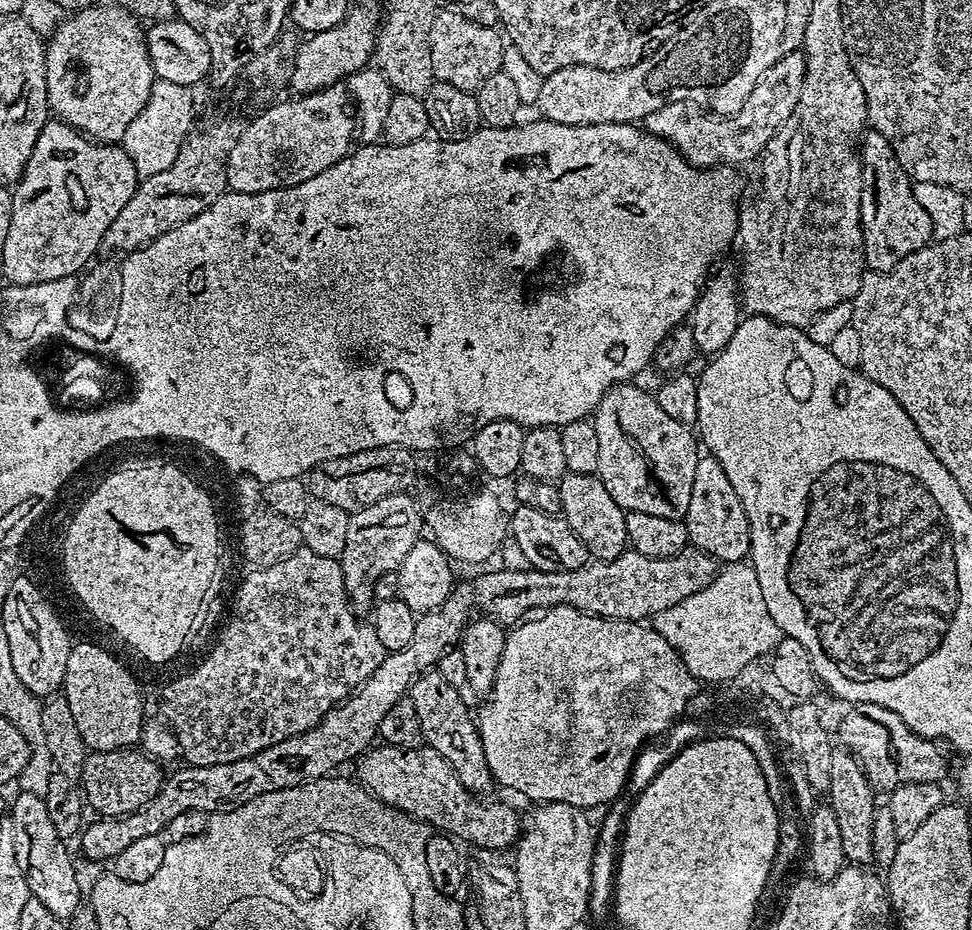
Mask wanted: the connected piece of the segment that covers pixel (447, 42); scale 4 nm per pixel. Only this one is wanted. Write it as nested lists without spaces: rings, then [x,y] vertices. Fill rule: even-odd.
[[[437,11],[434,26],[430,26],[430,54],[436,80],[458,86],[458,90],[475,93],[482,86],[482,82],[490,78],[490,74],[503,69],[505,37],[499,27],[482,26],[466,18],[461,12],[447,11]]]

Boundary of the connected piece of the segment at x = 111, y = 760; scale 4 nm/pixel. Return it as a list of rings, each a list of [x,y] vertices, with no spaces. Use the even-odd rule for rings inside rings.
[[[119,748],[109,752],[92,752],[84,760],[84,768],[78,777],[79,787],[86,801],[87,807],[92,808],[104,818],[113,816],[125,816],[131,812],[137,812],[142,806],[146,806],[158,794],[160,785],[164,783],[165,773],[160,773],[161,761],[152,759],[143,750],[133,750],[132,748]]]

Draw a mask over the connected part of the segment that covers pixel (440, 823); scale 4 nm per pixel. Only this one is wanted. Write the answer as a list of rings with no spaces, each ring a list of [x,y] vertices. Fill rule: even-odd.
[[[381,743],[373,746],[359,757],[360,776],[358,780],[367,788],[376,799],[381,800],[390,808],[405,812],[416,820],[422,820],[429,829],[440,834],[447,834],[465,845],[473,844],[476,848],[508,848],[519,841],[522,835],[522,816],[515,812],[508,804],[487,804],[487,799],[481,798],[477,793],[466,790],[462,782],[458,782],[458,774],[454,774],[454,766],[438,754],[438,750],[427,746],[419,748],[399,748],[393,744]]]

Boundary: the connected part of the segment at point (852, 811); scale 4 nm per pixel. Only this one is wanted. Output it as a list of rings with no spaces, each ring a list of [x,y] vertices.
[[[847,750],[833,751],[830,758],[830,786],[826,793],[827,803],[838,818],[838,827],[842,838],[842,854],[852,866],[868,866],[873,863],[874,854],[874,818],[878,807],[877,793],[869,784],[862,766]]]

